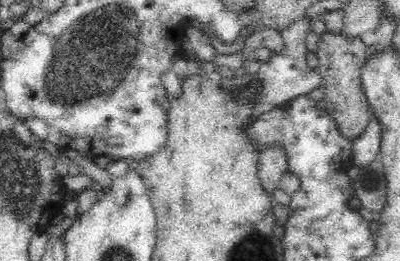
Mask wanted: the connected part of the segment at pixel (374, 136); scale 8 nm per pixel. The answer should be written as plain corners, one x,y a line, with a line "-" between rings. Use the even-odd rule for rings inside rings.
375,118
369,122
364,134
353,142
354,146
351,149
352,172
359,167
375,162
380,157
381,142
383,142
381,130
383,130
381,123

